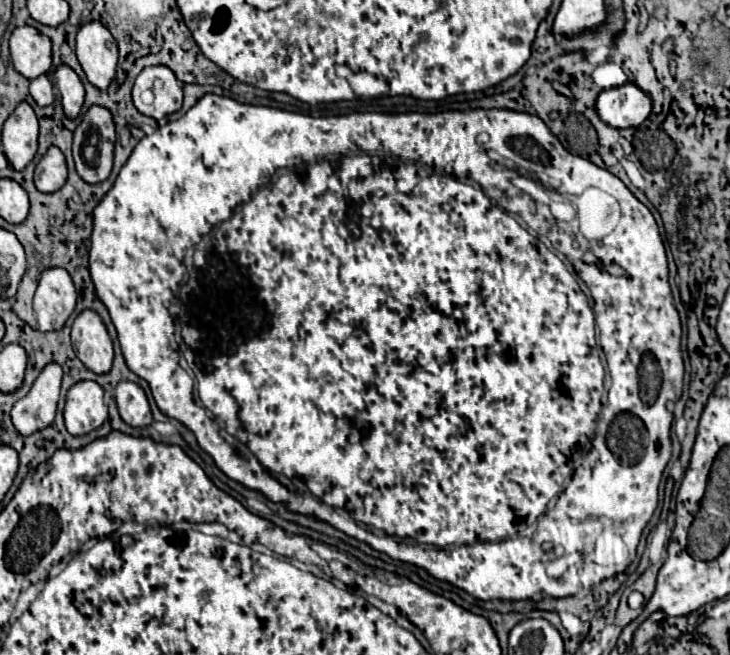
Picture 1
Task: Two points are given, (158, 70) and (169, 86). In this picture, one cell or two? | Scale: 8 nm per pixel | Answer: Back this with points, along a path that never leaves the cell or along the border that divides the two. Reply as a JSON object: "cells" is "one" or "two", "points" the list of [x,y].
{"cells":"one","points":[[167,77]]}

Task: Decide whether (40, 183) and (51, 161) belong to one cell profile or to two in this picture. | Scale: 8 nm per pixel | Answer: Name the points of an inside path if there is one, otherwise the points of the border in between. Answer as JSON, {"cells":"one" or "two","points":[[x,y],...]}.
{"cells":"one","points":[[49,174]]}

